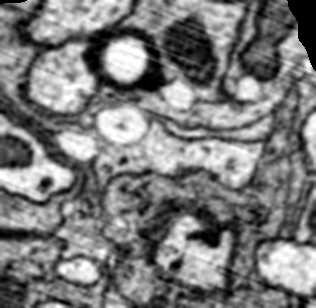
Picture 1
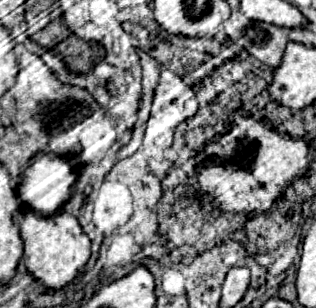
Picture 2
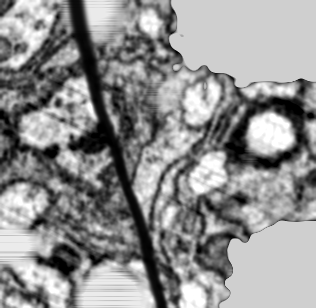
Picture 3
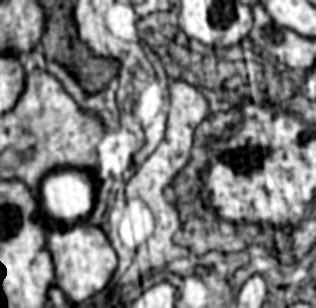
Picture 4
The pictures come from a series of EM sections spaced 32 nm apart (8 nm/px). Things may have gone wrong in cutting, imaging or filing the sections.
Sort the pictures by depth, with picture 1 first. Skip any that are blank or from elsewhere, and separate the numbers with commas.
1, 2, 3, 4

